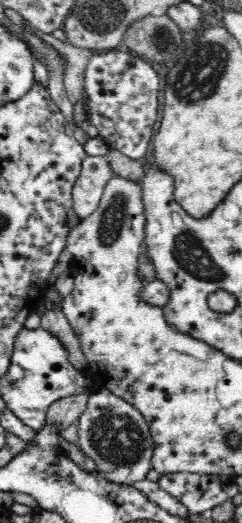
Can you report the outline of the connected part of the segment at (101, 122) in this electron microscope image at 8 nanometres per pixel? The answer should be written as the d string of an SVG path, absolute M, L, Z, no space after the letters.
M108 49L95 52L85 70L85 91L89 120L106 138L110 149L119 150L128 158L140 160L148 150L154 126L158 122L160 80L147 60L129 53Z

